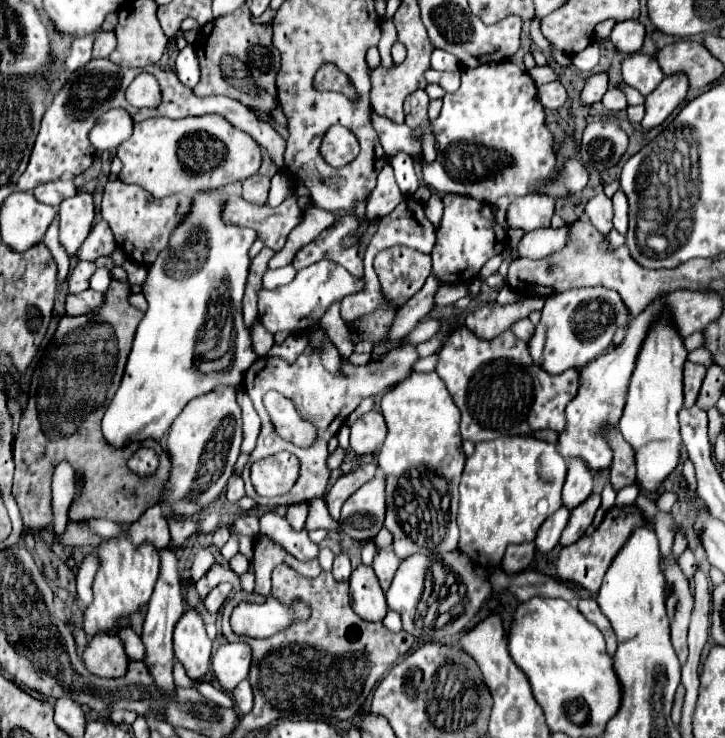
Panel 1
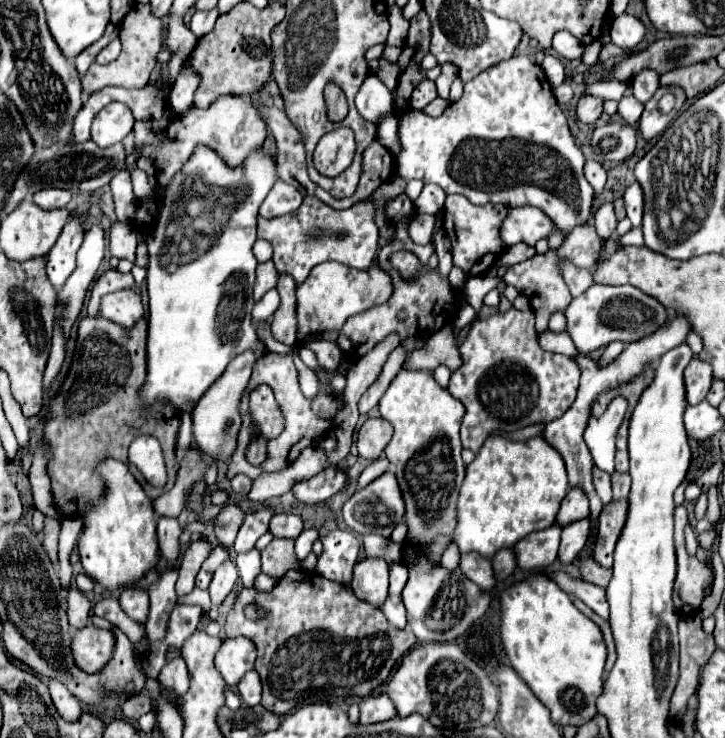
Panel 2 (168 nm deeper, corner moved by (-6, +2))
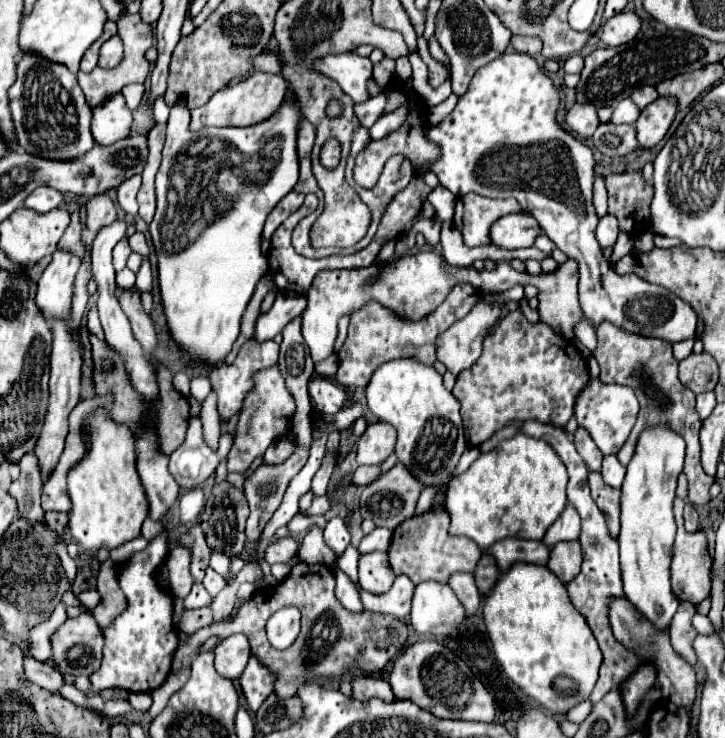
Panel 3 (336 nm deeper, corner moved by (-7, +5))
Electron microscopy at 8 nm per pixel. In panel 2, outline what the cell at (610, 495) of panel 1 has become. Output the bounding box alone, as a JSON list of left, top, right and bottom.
[585,396,627,474]

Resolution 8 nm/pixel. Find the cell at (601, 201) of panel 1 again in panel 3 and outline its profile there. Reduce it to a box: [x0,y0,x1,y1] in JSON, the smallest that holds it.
[596,215,618,247]

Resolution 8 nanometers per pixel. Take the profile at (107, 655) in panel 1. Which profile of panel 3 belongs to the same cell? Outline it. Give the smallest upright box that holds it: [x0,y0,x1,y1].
[52,613,102,675]

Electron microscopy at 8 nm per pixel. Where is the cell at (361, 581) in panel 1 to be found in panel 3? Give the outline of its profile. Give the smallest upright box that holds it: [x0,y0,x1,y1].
[358,551,394,593]

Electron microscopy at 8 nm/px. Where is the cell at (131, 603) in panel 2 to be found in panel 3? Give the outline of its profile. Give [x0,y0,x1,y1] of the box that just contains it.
[88,533,178,695]

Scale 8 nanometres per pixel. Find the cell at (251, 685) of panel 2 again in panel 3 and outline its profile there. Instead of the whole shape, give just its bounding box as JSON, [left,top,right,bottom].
[240,655,274,711]

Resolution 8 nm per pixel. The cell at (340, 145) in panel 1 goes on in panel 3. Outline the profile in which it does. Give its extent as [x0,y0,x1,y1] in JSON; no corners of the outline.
[322,139,340,167]

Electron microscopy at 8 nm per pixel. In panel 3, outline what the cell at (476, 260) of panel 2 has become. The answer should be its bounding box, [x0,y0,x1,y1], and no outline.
[454,193,522,247]

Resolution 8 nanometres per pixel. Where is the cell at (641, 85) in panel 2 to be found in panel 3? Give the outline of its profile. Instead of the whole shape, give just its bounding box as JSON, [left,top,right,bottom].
[630,87,658,109]

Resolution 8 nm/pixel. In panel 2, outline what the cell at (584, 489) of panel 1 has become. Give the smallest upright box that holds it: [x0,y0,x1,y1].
[557,488,589,526]

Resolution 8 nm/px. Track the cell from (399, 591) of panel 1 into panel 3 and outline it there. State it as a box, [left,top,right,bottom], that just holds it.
[410,581,464,635]

